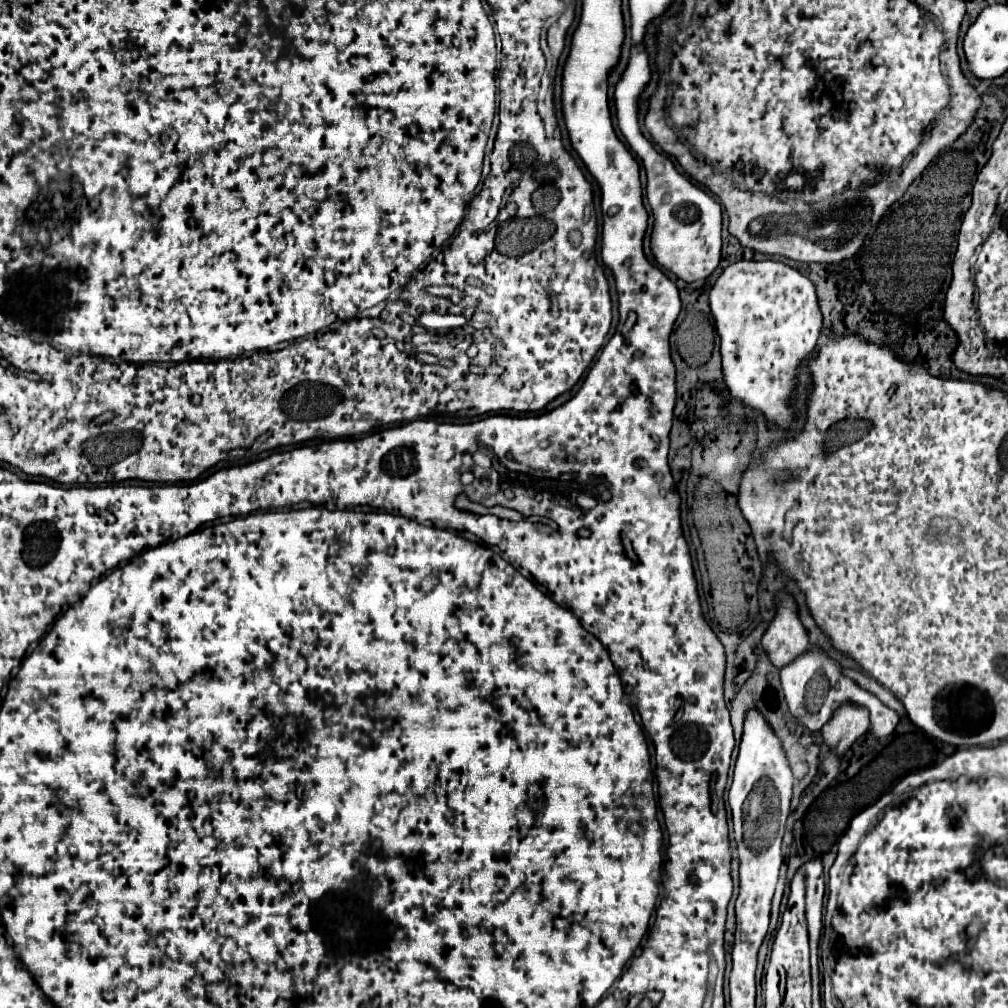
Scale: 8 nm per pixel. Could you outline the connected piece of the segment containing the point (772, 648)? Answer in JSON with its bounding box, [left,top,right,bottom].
[763,594,811,670]

